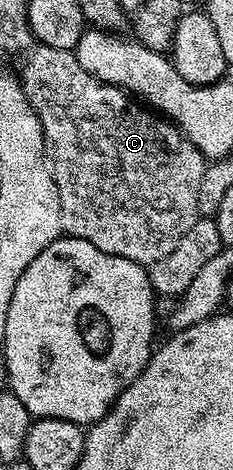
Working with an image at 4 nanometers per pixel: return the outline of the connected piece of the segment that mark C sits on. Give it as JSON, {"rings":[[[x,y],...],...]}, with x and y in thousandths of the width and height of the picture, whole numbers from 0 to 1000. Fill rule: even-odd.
{"rings":[[[155,96],[99,119],[99,126],[103,145],[77,151],[86,185],[103,191],[112,215],[129,215],[146,240],[172,251],[189,285],[189,334],[206,340],[210,355],[223,357],[232,394],[249,402],[270,498],[318,509],[386,513],[386,521],[438,530],[438,538],[541,547],[579,560],[648,564],[695,555],[712,547],[712,538],[730,538],[764,521],[764,513],[781,513],[781,504],[798,504],[815,479],[833,479],[858,457],[850,402],[867,396],[867,368],[884,353],[871,326],[790,289],[785,279],[751,262],[657,240],[631,226],[601,223],[601,230],[584,230],[588,221],[575,217],[571,204],[528,185],[442,177],[386,155],[369,155],[369,147],[352,147],[352,138],[335,138],[313,111],[232,104],[202,96]]]}

